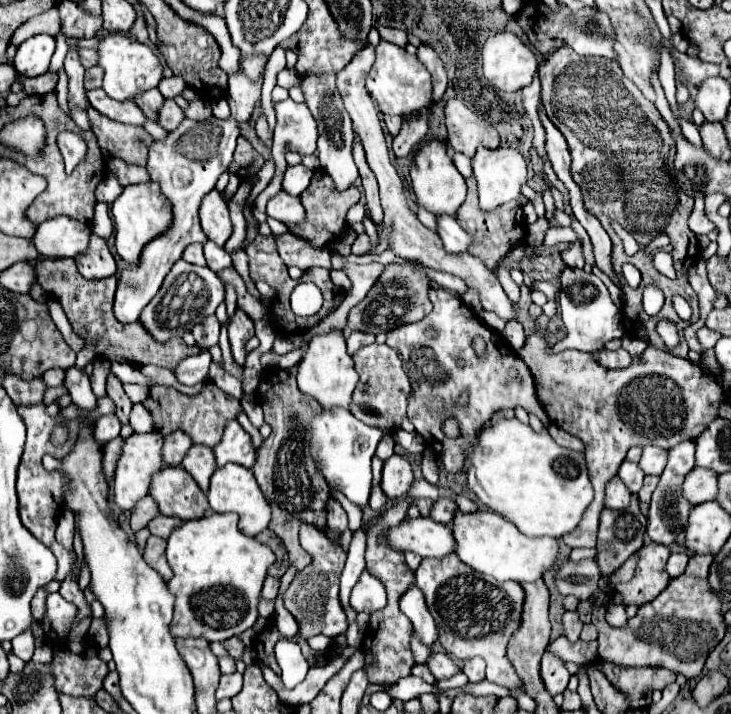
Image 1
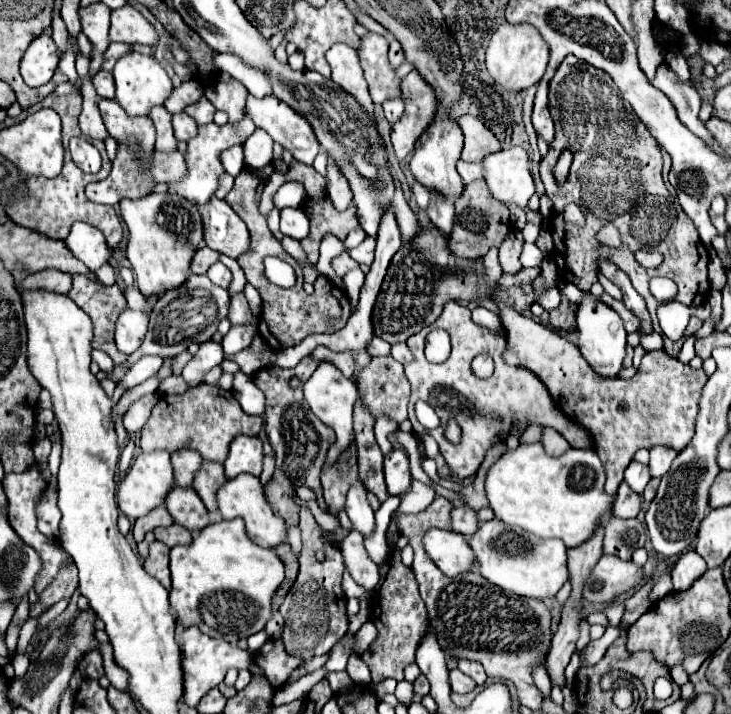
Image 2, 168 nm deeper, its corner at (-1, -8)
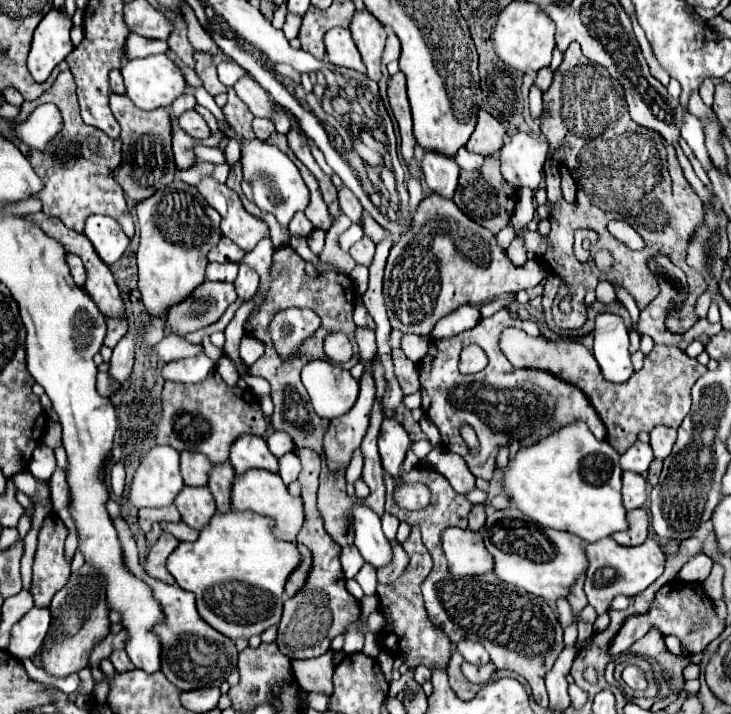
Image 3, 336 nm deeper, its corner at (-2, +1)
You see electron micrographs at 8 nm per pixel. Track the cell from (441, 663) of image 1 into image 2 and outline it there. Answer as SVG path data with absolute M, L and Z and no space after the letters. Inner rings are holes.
M457 668L449 672L449 684L451 684L451 690L457 692L457 694L467 694L475 688L475 682Z

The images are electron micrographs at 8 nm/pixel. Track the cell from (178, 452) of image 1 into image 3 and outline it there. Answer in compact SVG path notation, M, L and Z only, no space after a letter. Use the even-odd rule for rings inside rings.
M192 451L180 453L180 471L186 485L192 485L192 487L206 485L210 469L212 469L212 463L202 453L192 453Z

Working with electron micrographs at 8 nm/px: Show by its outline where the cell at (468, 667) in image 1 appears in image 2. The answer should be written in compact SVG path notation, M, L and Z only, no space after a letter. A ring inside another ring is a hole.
M459 660L459 670L465 672L469 678L473 678L477 682L477 686L483 686L487 676L485 676L485 670L479 662L471 662L471 660Z

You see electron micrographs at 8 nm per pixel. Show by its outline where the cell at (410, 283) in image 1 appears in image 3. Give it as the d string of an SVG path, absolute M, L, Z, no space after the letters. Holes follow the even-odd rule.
M430 193L422 199L418 205L418 211L414 215L412 231L402 235L390 249L388 263L386 263L386 275L384 275L384 299L388 307L388 317L392 329L400 329L402 333L414 333L414 335L430 335L436 321L452 313L454 309L462 305L482 305L486 301L492 301L504 293L518 293L522 289L536 287L544 277L548 275L546 265L540 259L532 259L522 267L514 267L510 259L506 257L504 249L498 247L496 237L468 219L452 199L446 199L438 193Z

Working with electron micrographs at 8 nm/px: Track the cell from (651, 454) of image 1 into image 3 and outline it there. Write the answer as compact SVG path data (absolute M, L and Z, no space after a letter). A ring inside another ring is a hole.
M658 425L650 431L650 445L654 449L656 459L666 459L674 447L674 441L676 441L676 429L672 427Z

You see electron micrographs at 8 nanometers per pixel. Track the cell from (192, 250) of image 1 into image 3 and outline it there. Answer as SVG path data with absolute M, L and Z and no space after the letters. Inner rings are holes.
M222 237L220 243L218 243L218 247L208 253L208 261L218 261L218 263L232 261L232 263L240 263L244 255L246 253L234 241L230 241L228 237Z

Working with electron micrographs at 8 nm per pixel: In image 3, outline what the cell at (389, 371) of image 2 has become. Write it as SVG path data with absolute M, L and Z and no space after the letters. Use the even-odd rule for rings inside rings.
M394 349L392 351L392 361L394 361L394 369L396 369L396 377L400 381L402 393L414 393L420 389L420 381L418 381L418 365L414 361L410 361L402 349Z

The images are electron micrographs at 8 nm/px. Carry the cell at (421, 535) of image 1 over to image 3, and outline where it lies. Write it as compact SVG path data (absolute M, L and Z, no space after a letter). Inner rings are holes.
M448 527L442 533L442 543L448 559L448 569L454 577L484 575L494 569L494 559L488 553L480 533Z

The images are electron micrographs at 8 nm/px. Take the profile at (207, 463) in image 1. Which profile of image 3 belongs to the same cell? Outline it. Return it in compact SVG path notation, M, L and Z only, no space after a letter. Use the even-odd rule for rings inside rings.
M230 463L224 465L214 465L208 481L208 489L212 491L216 499L216 507L220 513L228 513L232 509L230 501L230 491L232 491L232 481L234 481L234 469Z

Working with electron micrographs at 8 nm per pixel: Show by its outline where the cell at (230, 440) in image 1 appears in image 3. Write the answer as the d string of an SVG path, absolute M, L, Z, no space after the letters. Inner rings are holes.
M242 435L230 449L230 463L242 475L248 469L266 469L278 473L278 459L270 453L266 439L258 435Z

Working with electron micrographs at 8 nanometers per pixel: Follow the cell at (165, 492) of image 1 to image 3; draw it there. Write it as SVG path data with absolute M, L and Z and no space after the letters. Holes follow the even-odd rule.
M184 487L174 505L182 515L182 521L198 531L202 531L216 513L216 503L208 487Z

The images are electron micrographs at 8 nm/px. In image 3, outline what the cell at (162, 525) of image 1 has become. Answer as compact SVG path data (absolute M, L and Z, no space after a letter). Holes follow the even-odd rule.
M182 521L180 523L160 523L160 525L162 525L164 531L172 533L178 541L196 541L198 539L198 531L192 529L192 527L188 527Z

